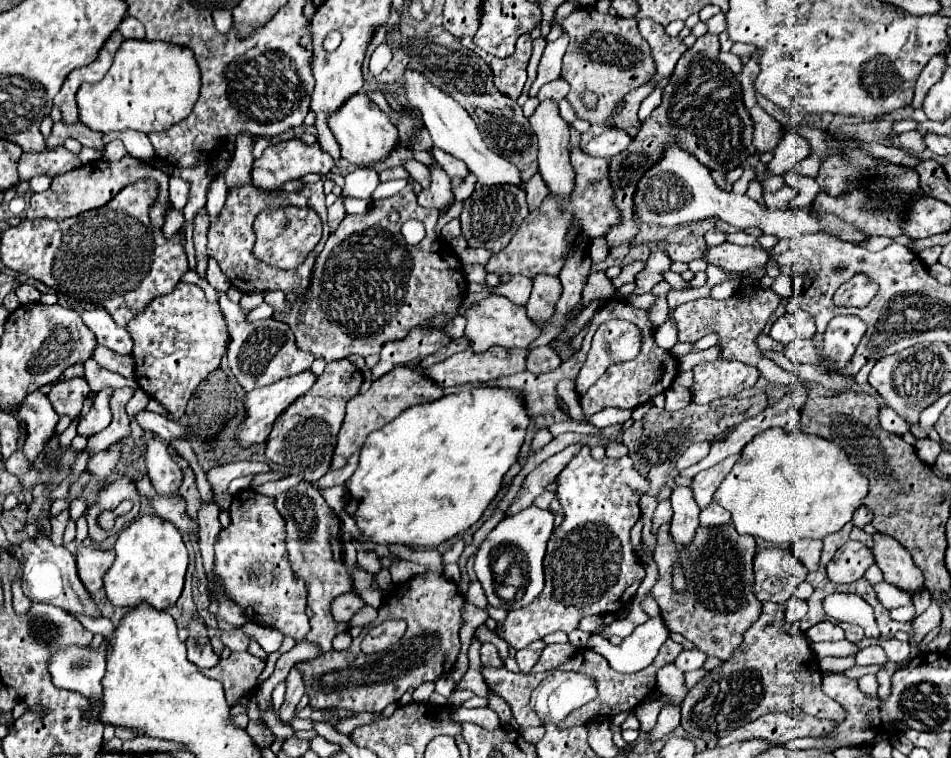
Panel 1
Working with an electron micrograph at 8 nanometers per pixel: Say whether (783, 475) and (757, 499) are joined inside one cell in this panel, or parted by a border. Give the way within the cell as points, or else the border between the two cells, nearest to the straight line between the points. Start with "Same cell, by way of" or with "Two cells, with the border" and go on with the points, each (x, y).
Same cell, by way of (772, 489)

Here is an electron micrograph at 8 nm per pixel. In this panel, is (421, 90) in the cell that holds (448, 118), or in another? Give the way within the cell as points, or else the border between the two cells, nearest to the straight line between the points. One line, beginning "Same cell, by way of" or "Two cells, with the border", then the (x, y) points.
Same cell, by way of (424, 101)

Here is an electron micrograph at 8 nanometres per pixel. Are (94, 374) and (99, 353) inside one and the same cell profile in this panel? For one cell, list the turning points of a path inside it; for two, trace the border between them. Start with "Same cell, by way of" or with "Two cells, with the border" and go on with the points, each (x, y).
Two cells, with the border (92, 357), (93, 360), (96, 360), (101, 367), (106, 368), (111, 372), (120, 374), (121, 376), (124, 376), (127, 379), (134, 378)

